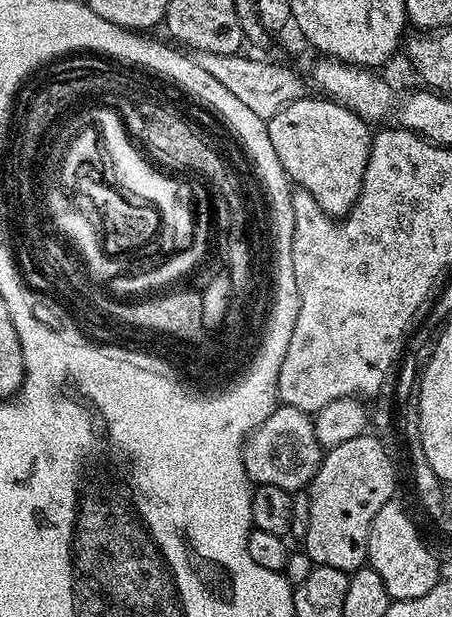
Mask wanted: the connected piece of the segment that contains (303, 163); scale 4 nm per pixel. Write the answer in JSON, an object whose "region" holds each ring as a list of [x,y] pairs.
{"region":[[[307,97],[292,101],[276,117],[268,120],[266,128],[268,137],[272,137],[272,145],[276,149],[276,157],[280,157],[280,165],[284,165],[286,177],[291,184],[307,191],[316,201],[316,205],[325,215],[344,217],[354,207],[364,181],[364,169],[370,156],[372,138],[371,124],[365,123],[360,116],[348,108],[325,97]]]}

